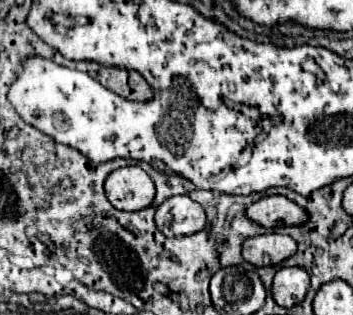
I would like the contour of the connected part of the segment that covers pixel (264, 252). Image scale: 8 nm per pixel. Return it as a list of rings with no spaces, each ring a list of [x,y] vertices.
[[[255,235],[245,239],[243,243],[243,259],[255,267],[279,265],[281,261],[293,257],[297,251],[297,243],[289,235]]]

